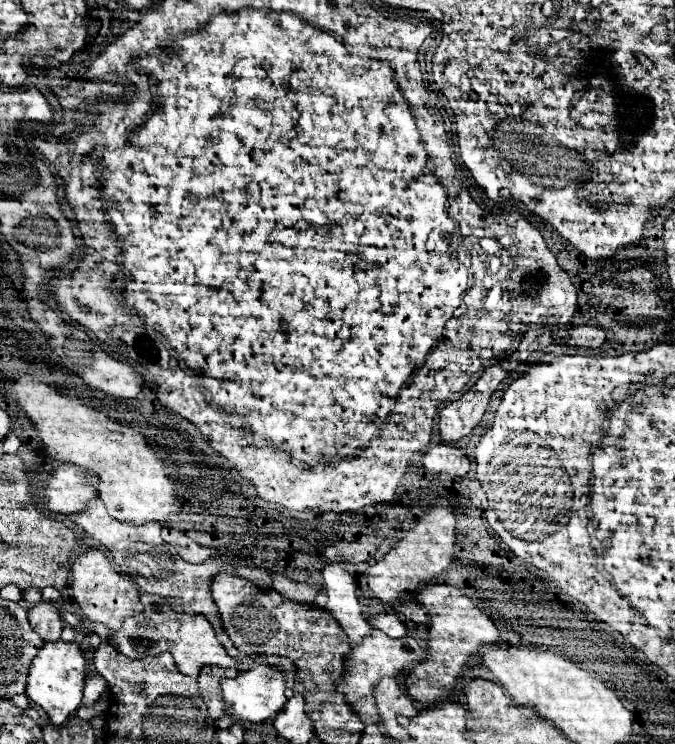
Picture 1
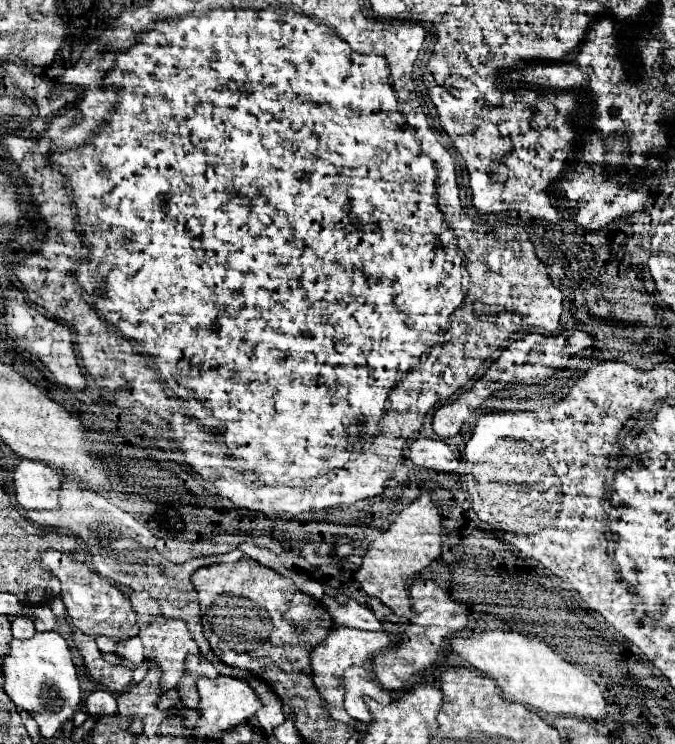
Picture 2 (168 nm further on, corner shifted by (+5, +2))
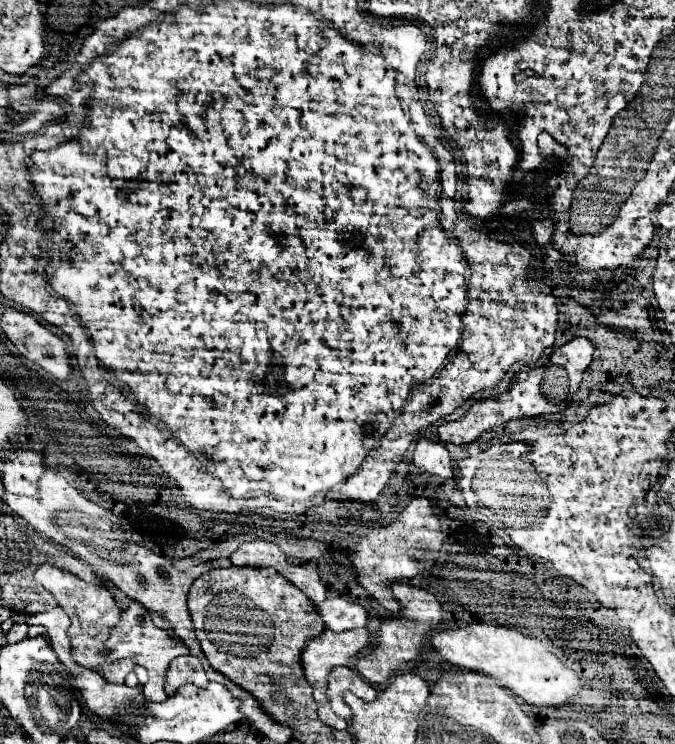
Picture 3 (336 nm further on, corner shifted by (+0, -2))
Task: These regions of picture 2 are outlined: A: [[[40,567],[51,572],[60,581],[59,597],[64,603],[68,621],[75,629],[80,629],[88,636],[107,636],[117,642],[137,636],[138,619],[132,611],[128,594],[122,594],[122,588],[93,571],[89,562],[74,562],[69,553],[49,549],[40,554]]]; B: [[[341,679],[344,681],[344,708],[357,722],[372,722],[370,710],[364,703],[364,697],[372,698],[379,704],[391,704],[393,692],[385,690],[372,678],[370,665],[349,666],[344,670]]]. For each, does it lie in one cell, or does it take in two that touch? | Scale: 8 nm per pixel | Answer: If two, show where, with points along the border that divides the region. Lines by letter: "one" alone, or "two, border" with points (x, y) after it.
A: one
B: one

